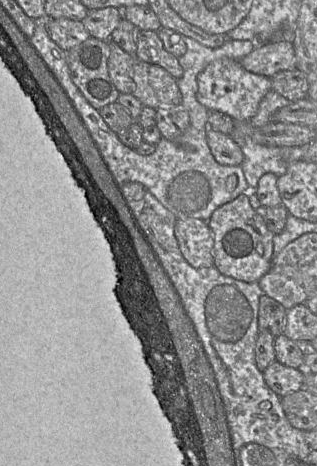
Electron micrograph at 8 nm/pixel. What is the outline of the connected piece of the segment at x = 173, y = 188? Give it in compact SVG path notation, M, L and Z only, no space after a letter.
M46 20L36 21L35 31L32 35L33 44L56 73L74 101L93 138L96 140L103 159L105 159L109 170L119 185L126 182L138 182L145 186L178 219L197 218L204 221L208 221L218 207L243 194L248 187L248 183L241 165L219 164L208 146L209 110L197 100L197 77L208 64L222 57L241 60L256 47L257 43L255 41L227 39L222 46L210 48L188 36L182 36L187 50L184 55L178 58L183 69L183 75L177 79L177 85L182 94L181 105L190 117L190 127L183 135L173 141L162 137L152 154L141 155L135 149L129 148L120 141L118 134L110 129L102 118L99 109L93 107L88 99L84 97L71 79L67 51L51 39L46 27Z

